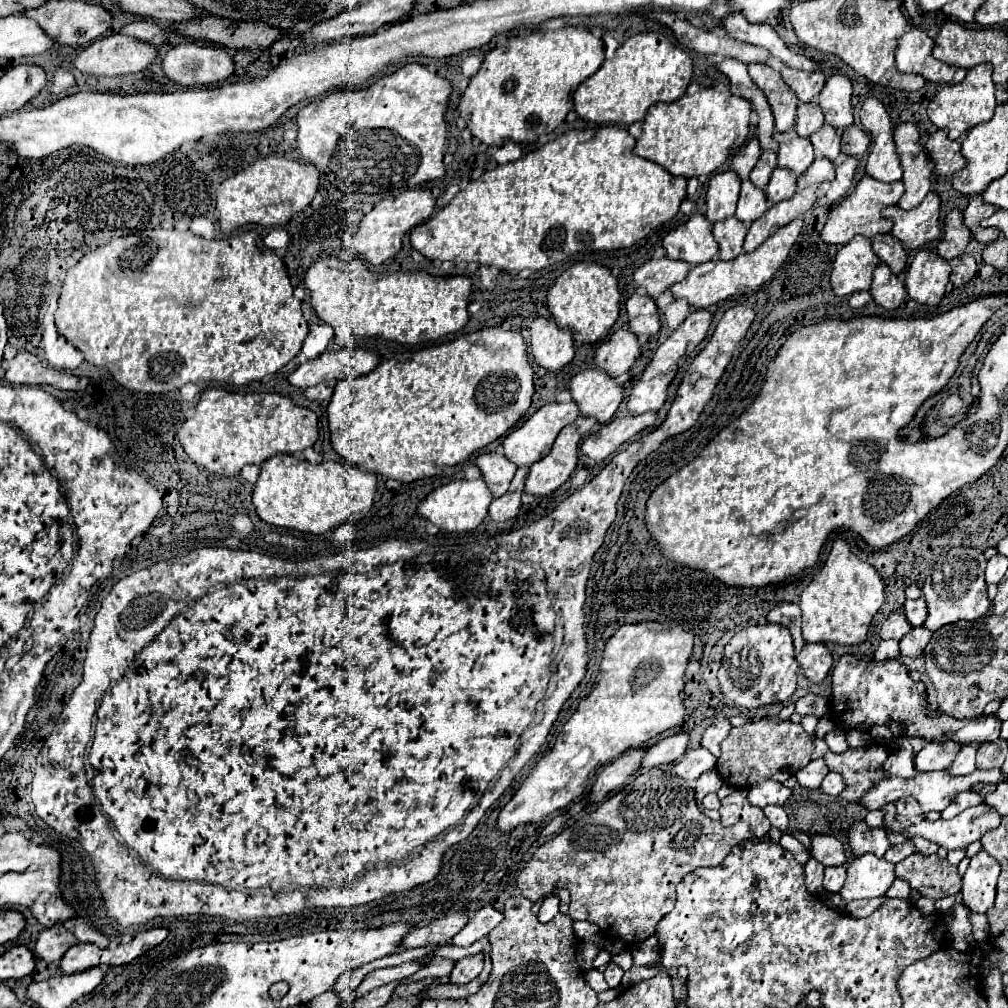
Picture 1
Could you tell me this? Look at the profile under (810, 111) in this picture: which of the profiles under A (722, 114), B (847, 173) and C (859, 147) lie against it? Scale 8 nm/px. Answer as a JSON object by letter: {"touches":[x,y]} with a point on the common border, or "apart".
{"A":"apart","B":"apart","C":"apart"}

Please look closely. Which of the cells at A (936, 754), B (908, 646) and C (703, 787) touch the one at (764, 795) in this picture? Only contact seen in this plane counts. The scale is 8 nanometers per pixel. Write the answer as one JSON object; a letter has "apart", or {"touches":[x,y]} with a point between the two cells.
{"A":"apart","B":"apart","C":"apart"}

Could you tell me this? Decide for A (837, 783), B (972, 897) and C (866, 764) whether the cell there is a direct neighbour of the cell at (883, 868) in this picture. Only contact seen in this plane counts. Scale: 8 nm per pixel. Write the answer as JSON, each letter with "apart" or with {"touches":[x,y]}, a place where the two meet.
{"A":"apart","B":"apart","C":"apart"}

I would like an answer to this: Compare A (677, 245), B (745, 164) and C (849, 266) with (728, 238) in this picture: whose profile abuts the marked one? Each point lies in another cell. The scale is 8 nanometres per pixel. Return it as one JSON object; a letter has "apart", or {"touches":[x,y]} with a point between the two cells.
{"A":{"touches":[716,240]},"B":"apart","C":"apart"}

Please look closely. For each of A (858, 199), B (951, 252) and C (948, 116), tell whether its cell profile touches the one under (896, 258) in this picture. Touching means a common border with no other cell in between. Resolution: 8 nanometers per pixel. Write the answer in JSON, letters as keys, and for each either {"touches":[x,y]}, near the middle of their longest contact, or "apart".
{"A":{"touches":[879,234]},"B":"apart","C":"apart"}

